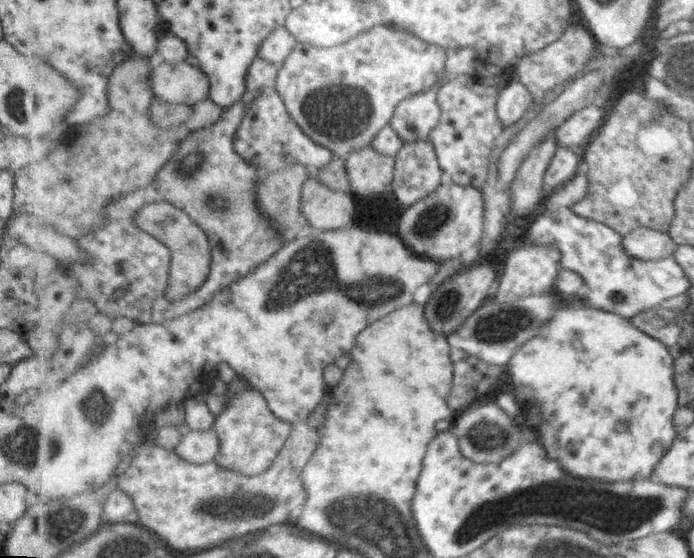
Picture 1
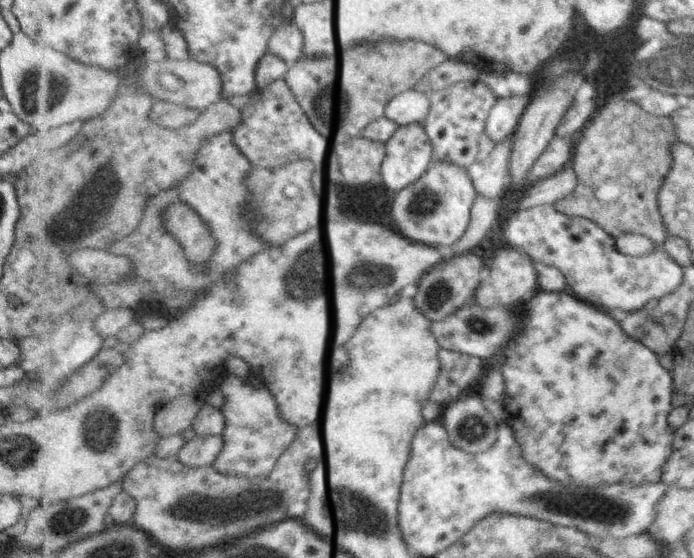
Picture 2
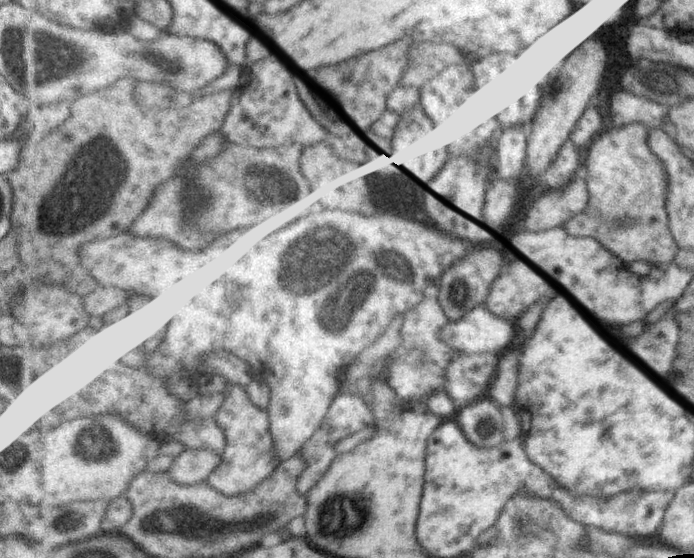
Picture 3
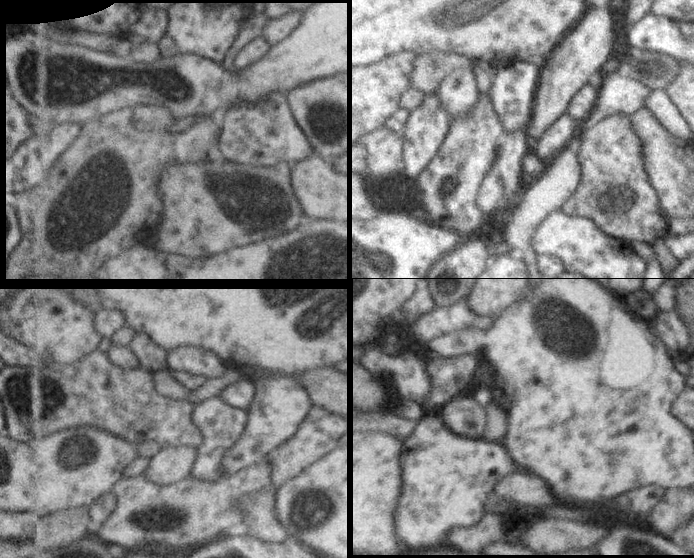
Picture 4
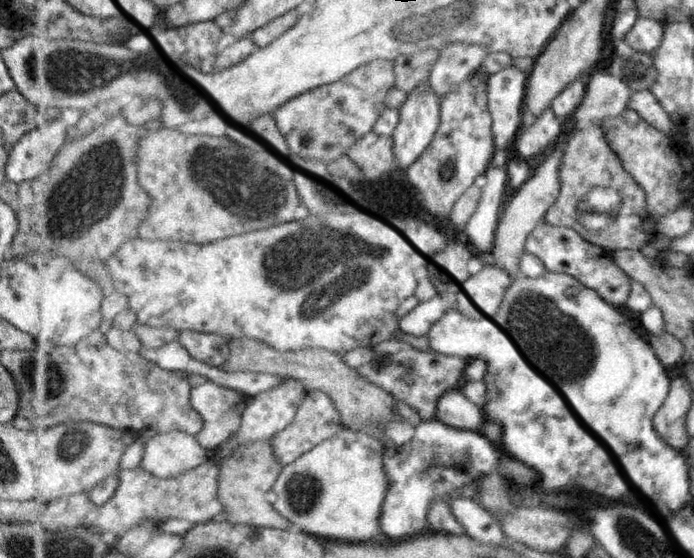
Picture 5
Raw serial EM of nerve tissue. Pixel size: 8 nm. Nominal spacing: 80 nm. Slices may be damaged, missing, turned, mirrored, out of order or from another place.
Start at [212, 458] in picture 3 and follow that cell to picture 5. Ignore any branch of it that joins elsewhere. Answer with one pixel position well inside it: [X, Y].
[170, 454]

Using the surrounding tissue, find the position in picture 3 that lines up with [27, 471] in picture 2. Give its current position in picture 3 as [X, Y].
[27, 475]

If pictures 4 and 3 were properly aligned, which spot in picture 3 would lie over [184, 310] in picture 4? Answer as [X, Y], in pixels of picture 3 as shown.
[198, 303]

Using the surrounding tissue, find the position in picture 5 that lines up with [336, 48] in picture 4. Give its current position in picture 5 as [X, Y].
[323, 55]

